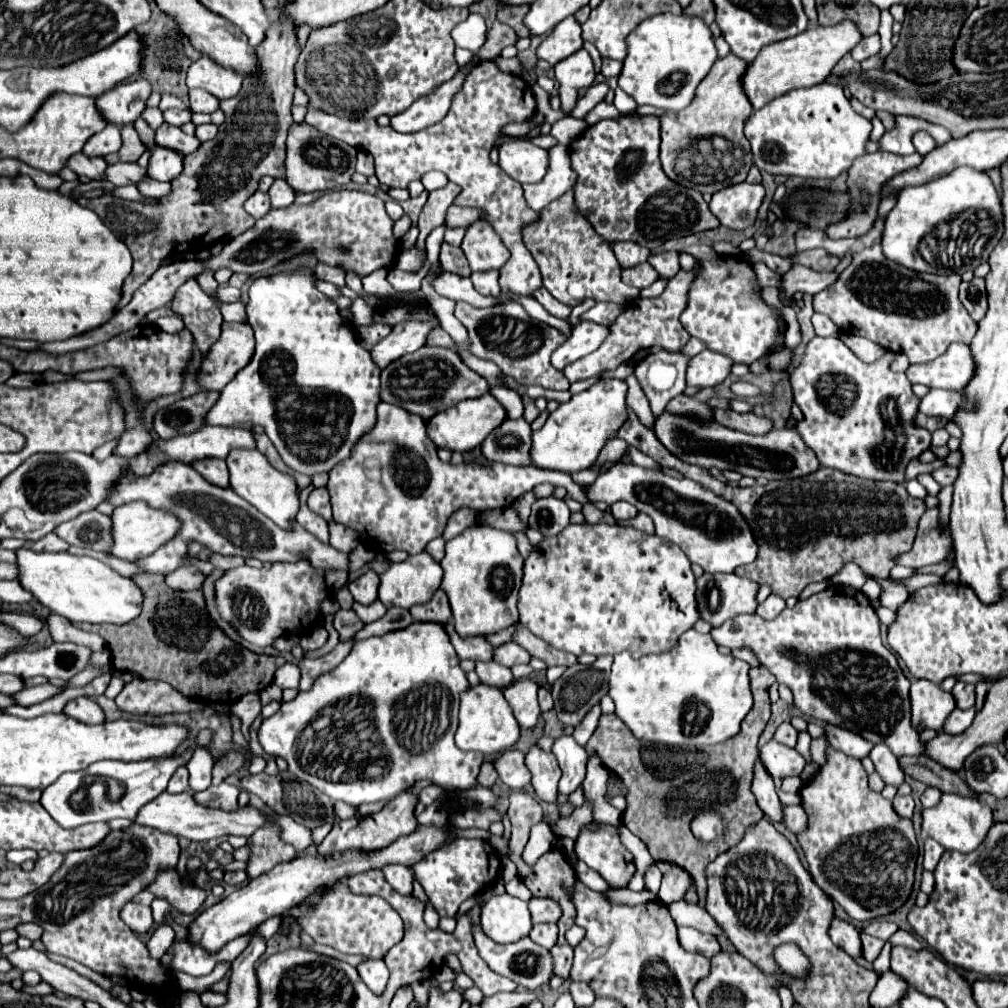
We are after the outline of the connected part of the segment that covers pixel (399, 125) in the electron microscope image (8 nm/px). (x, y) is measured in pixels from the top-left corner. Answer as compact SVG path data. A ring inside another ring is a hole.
M474 62L462 66L454 78L450 78L448 82L436 86L436 90L432 90L430 94L418 98L410 108L406 108L404 112L392 116L392 126L398 132L418 132L424 130L428 126L434 126L438 120L444 118L444 114L450 110L452 98L462 90L462 84L466 80L466 76L470 74Z

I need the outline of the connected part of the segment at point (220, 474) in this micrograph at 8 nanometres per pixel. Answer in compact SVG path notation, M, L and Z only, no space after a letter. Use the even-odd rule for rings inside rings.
M202 458L202 460L192 462L192 466L208 482L212 482L216 486L222 486L222 488L228 486L228 482L226 482L226 462L224 460L218 460L218 458Z

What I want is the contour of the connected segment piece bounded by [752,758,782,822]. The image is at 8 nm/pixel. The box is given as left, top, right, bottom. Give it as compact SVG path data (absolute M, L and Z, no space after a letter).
M762 758L756 760L754 764L754 780L752 780L752 794L758 800L758 806L762 808L764 814L768 814L774 822L782 820L782 810L780 810L780 800L776 796L776 790L772 790L772 776L766 772L766 766Z

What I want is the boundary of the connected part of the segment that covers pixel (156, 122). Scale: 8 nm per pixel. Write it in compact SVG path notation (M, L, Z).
M146 108L146 110L142 112L142 118L144 118L144 120L150 124L150 128L154 128L154 130L164 122L160 108Z

